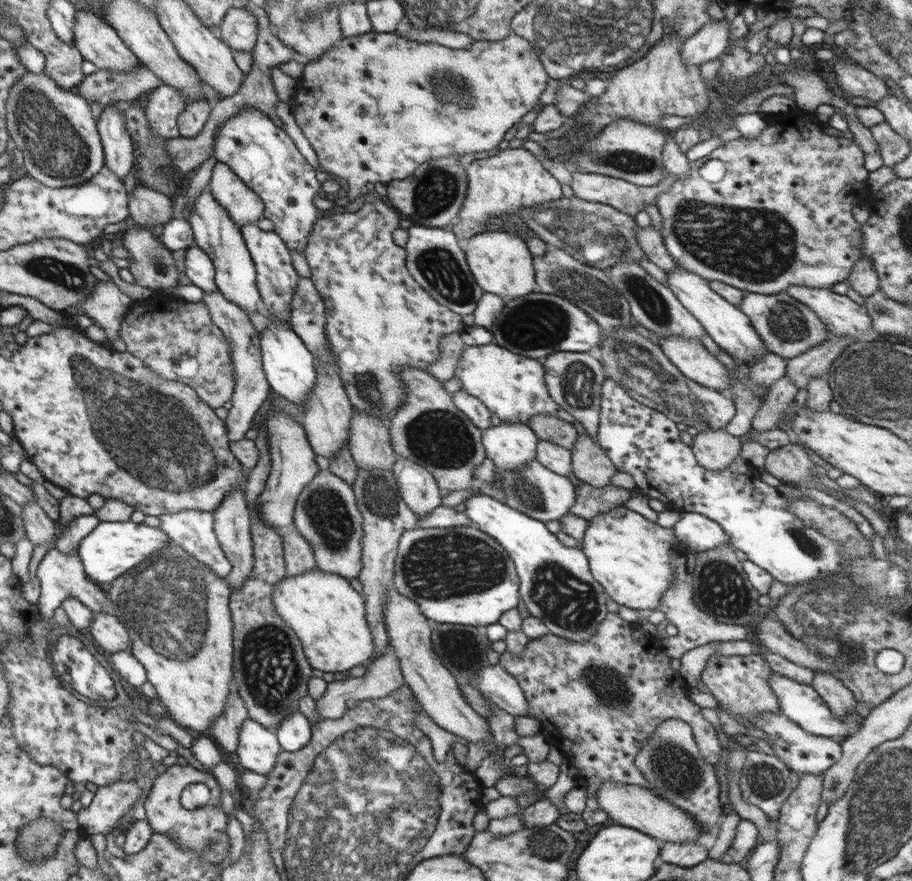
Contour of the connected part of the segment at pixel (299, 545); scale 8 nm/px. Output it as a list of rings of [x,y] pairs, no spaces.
[[[293,525],[282,531],[282,544],[286,568],[285,577],[293,578],[317,568],[310,542]]]

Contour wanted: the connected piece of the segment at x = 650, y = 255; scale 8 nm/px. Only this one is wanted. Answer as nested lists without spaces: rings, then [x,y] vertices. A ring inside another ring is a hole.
[[[637,225],[635,232],[637,232],[636,241],[638,241],[648,259],[667,274],[676,270],[678,264],[668,254],[668,249],[665,247],[660,232],[656,231],[652,225],[647,228],[641,228]]]

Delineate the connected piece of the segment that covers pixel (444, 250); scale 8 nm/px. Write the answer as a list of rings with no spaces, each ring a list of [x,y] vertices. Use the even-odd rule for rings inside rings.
[[[412,225],[408,229],[410,238],[405,249],[407,250],[406,266],[412,278],[428,294],[442,306],[449,308],[452,312],[466,316],[473,314],[478,300],[483,295],[483,290],[476,284],[471,270],[469,269],[464,251],[458,244],[457,237],[450,228],[427,228]]]

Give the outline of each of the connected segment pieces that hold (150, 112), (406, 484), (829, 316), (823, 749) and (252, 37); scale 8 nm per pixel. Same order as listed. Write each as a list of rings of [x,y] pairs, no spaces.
[[[158,87],[143,96],[144,110],[154,137],[180,137],[178,116],[184,112],[185,99],[173,87]]]
[[[398,459],[391,472],[397,478],[402,501],[416,517],[424,518],[442,505],[438,483],[422,466]]]
[[[792,284],[786,292],[810,307],[832,336],[854,336],[859,340],[871,338],[872,317],[868,309],[847,295],[836,294],[831,288],[812,288],[802,284]]]
[[[782,712],[765,713],[753,719],[752,724],[760,728],[769,735],[770,747],[774,750],[774,756],[778,757],[784,766],[796,772],[798,778],[802,778],[807,773],[823,774],[842,758],[842,745],[834,739],[816,736],[802,730],[802,726],[792,723]]]
[[[245,8],[230,10],[218,28],[222,40],[232,50],[252,52],[257,42],[257,25]]]

